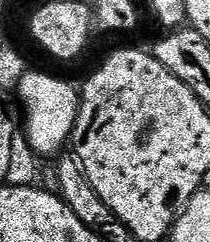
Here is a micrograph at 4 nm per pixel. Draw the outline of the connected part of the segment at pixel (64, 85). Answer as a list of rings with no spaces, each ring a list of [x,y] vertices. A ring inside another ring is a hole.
[[[26,70],[16,88],[21,94],[21,107],[25,110],[23,132],[30,141],[30,147],[38,157],[53,155],[57,157],[66,150],[77,123],[79,91],[65,79],[57,75],[48,75],[45,71]]]

